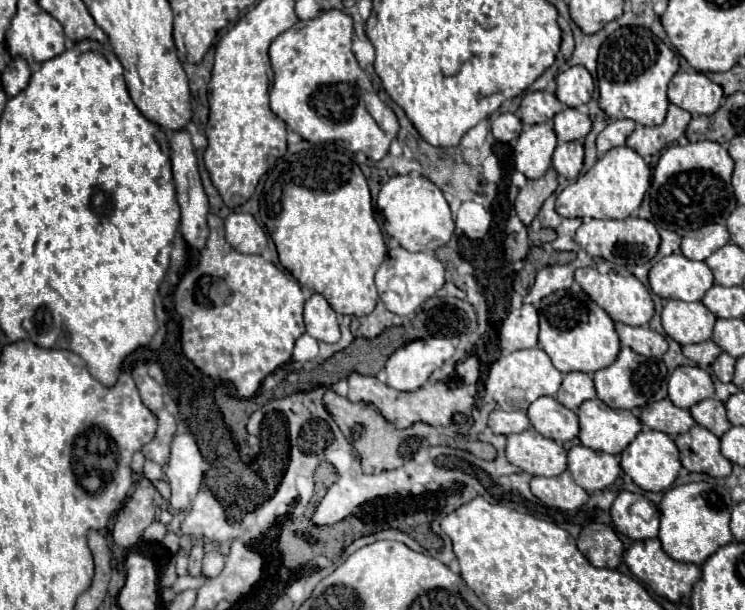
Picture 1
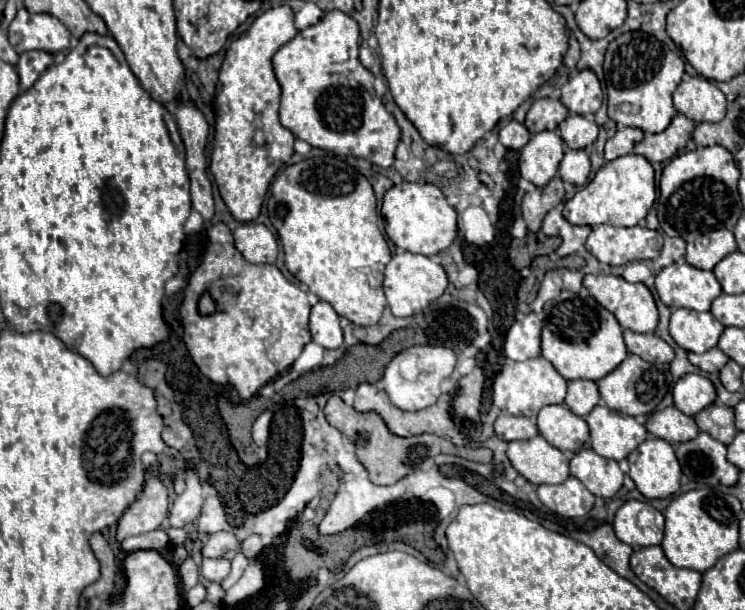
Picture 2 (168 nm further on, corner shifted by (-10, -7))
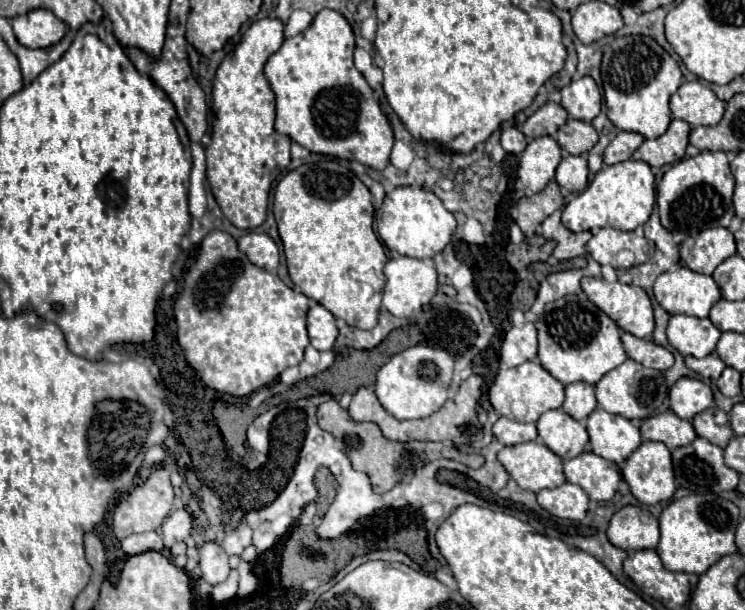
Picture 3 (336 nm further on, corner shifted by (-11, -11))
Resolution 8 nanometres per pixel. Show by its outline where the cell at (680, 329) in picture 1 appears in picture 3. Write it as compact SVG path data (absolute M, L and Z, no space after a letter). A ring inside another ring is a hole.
M672 315L666 335L668 343L682 355L704 357L716 349L716 343L722 333L712 325L710 319Z

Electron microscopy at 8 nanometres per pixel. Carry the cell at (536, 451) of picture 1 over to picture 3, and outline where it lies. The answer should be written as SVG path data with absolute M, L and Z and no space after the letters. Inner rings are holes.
M540 441L504 447L498 453L498 461L504 465L508 475L526 491L538 493L542 489L560 487L566 481L562 459Z

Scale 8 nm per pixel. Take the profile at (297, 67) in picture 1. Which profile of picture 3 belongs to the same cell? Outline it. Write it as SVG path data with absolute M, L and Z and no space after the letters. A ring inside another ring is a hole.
M322 9L306 31L284 39L282 47L264 65L264 75L276 95L274 129L312 153L384 169L390 161L394 135L370 85L354 67L352 53L352 27L332 9Z

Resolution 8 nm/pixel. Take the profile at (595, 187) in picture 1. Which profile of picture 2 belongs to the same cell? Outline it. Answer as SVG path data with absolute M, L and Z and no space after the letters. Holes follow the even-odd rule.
M623 155L605 163L593 181L589 181L573 199L565 203L563 217L573 225L613 225L633 227L639 225L655 201L655 173L643 155Z

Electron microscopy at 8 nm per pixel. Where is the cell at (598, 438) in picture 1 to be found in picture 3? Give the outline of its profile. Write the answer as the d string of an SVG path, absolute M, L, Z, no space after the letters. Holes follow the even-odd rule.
M600 407L588 415L586 429L590 435L592 451L614 463L624 463L642 443L640 431L630 423L630 419L610 415Z

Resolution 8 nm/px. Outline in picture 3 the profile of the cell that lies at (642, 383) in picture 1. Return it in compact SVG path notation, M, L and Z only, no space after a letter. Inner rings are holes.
M626 359L620 367L612 369L596 383L598 405L608 413L624 415L626 419L646 419L654 415L654 411L662 405L666 395L668 395L668 387L664 383L662 373L654 369L646 369L632 359Z

